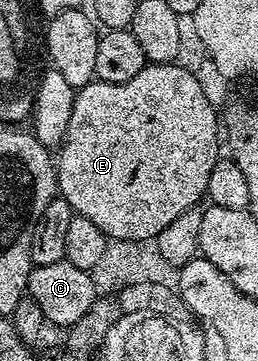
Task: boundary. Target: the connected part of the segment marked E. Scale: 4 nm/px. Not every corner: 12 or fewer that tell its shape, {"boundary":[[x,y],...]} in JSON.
{"boundary":[[181,62],[77,88],[58,195],[110,239],[206,199],[220,115]]}

